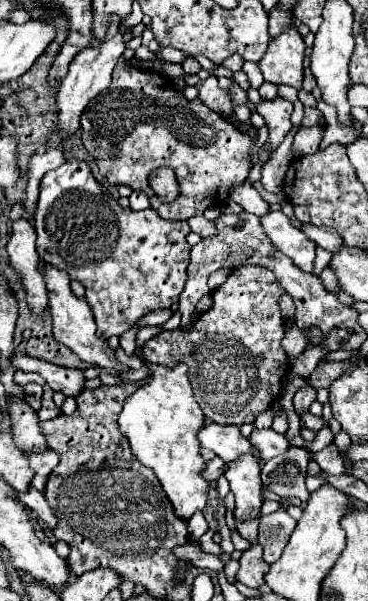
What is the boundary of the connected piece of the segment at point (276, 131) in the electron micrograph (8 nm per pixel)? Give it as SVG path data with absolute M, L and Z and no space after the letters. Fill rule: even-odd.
M282 99L262 101L256 111L264 117L266 127L268 127L268 141L266 141L264 147L266 147L268 153L274 153L276 147L284 141L284 137L292 129L292 123L290 123L292 103L290 101L282 101Z

